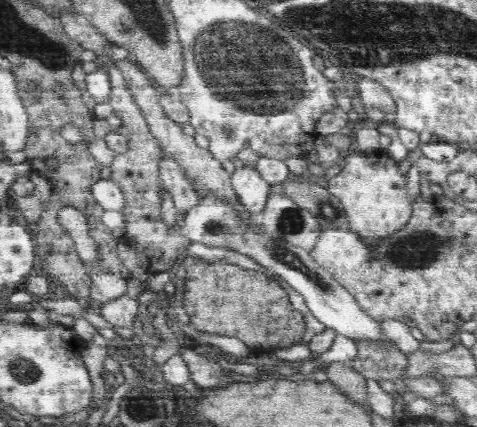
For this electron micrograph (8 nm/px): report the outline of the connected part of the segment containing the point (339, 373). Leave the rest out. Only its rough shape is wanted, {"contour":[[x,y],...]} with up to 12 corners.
{"contour":[[334,362],[328,381],[362,408],[370,409],[366,378],[349,363]]}

